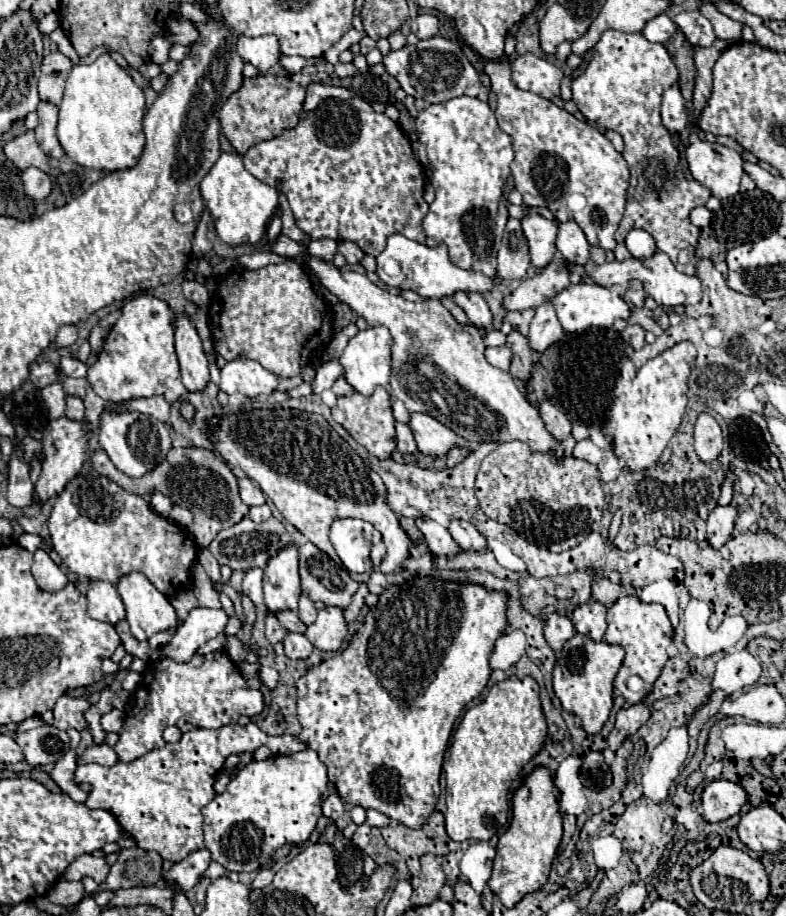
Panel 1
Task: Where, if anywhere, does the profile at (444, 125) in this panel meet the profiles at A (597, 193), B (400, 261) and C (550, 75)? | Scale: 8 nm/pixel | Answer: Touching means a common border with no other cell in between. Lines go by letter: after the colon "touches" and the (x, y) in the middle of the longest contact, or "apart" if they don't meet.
A: touches (511, 141)
B: touches (456, 265)
C: apart

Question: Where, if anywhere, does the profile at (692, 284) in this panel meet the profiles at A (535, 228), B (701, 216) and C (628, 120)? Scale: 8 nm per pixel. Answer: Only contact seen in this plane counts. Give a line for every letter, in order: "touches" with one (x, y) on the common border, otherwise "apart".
A: apart
B: apart
C: touches (673, 263)

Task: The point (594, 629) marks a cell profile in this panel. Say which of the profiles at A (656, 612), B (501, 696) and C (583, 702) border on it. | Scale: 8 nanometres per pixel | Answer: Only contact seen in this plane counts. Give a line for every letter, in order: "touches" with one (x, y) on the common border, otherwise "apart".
A: touches (606, 623)
B: apart
C: touches (589, 636)

